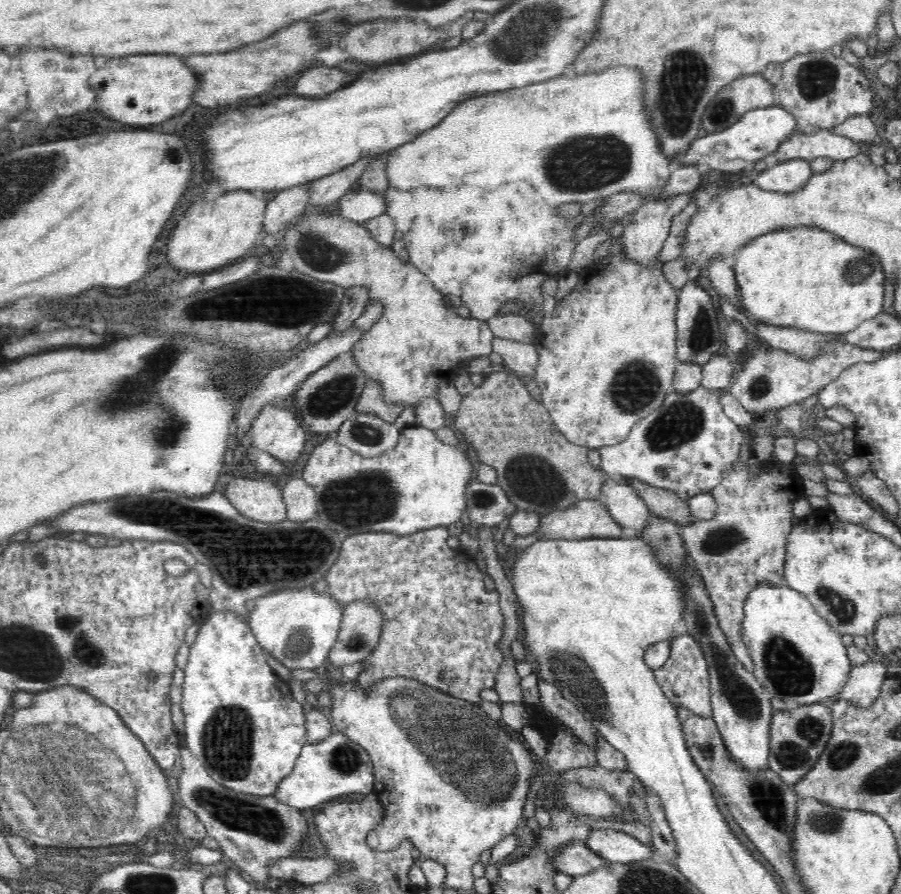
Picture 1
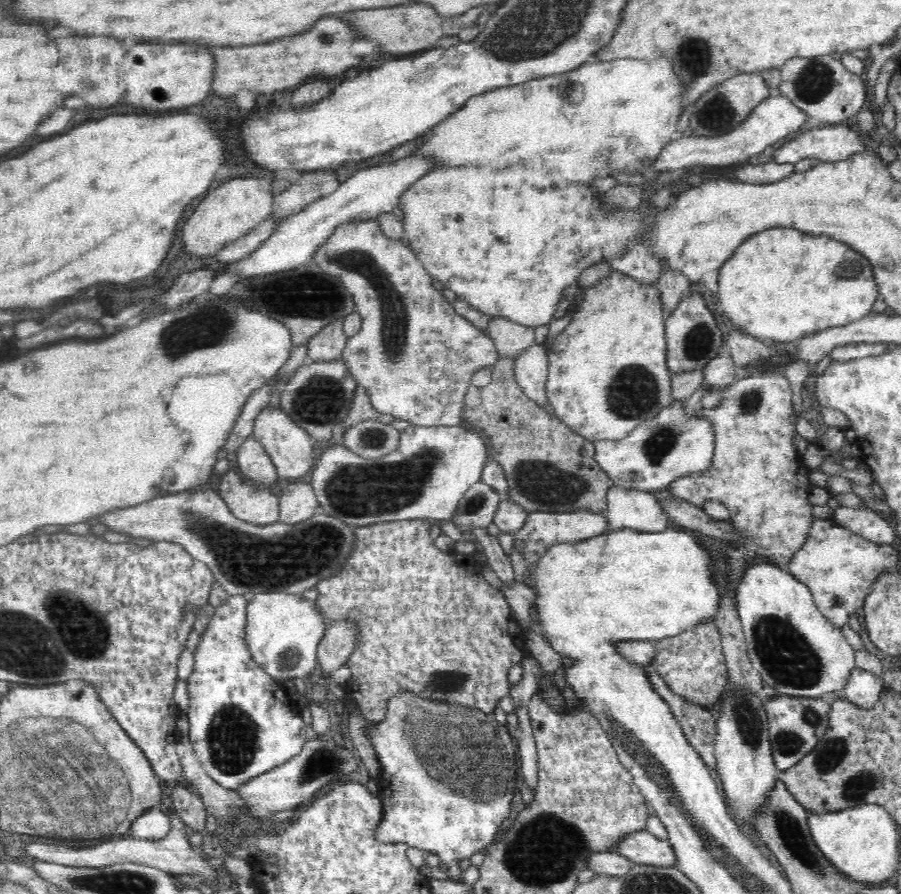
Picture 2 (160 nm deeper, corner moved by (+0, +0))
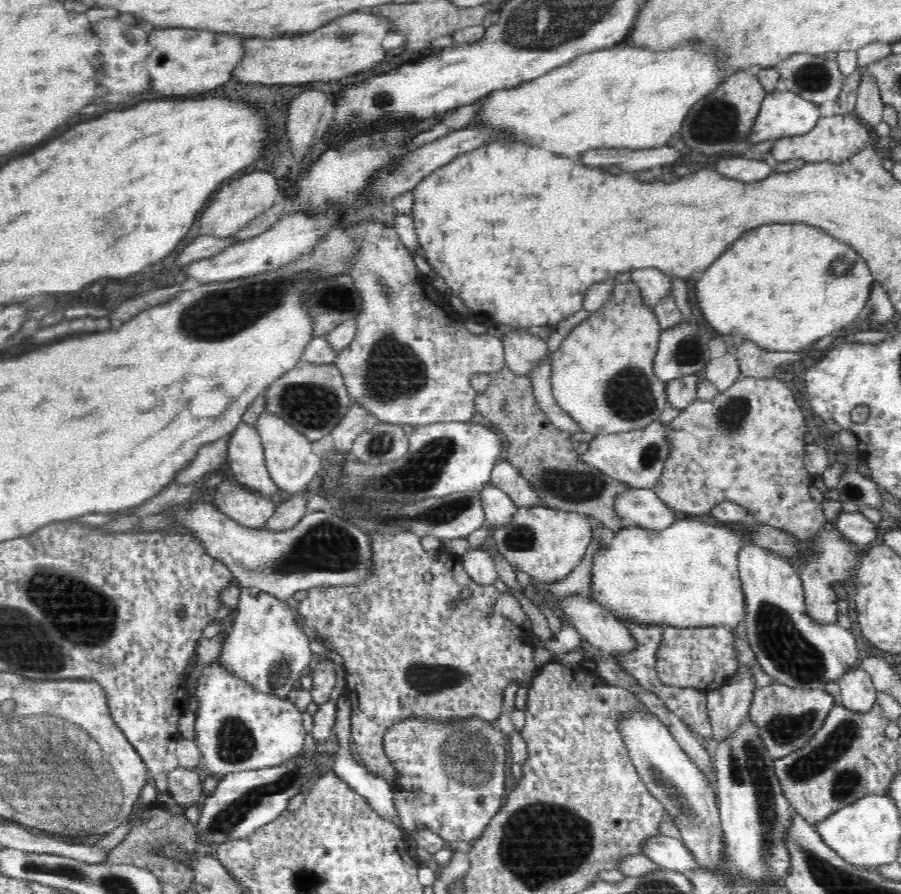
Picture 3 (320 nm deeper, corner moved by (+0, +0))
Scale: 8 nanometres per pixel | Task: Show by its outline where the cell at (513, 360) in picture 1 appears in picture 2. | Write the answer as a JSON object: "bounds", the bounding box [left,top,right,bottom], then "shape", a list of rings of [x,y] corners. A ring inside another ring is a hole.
{"bounds":[514,344,547,406],"shape":[[[543,344],[530,346],[520,356],[514,357],[514,374],[518,384],[530,400],[544,406],[547,383],[547,352]]]}

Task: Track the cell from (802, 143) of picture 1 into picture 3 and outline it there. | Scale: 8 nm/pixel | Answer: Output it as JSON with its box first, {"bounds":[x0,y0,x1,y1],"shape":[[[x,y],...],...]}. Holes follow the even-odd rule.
{"bounds":[769,114,870,163],"shape":[[[852,114],[820,117],[807,134],[775,139],[775,144],[769,152],[778,162],[801,159],[806,163],[823,161],[842,163],[870,146],[869,131],[869,127],[858,122],[857,117]]]}

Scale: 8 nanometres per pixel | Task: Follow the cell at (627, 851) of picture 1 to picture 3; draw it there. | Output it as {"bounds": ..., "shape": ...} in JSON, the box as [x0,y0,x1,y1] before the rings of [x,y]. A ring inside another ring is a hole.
{"bounds":[642,835,696,875],"shape":[[[666,835],[650,837],[642,842],[642,853],[664,869],[687,875],[696,870],[693,856],[680,839]]]}

